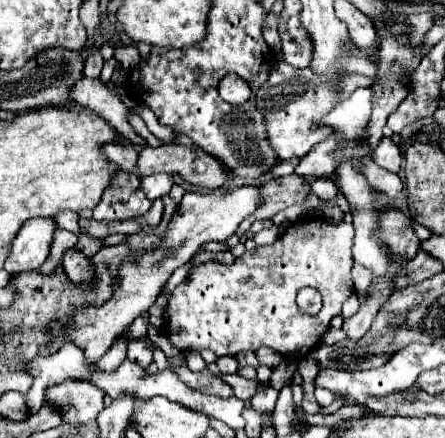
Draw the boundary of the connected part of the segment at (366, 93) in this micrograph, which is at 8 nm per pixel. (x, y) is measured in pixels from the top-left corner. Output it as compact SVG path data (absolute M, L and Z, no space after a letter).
M357 89L347 101L333 107L323 119L323 125L331 125L335 133L347 137L365 137L371 117L371 89Z

